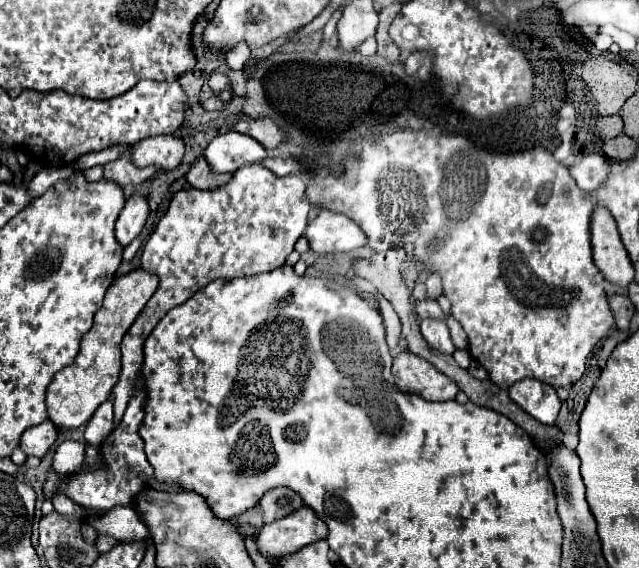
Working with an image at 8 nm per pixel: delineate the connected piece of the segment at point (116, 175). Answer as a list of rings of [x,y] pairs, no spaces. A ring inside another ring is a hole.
[[[120,156],[114,162],[104,164],[104,178],[106,180],[114,180],[120,186],[140,186],[142,182],[150,180],[154,176],[156,168],[138,168],[130,156]]]

